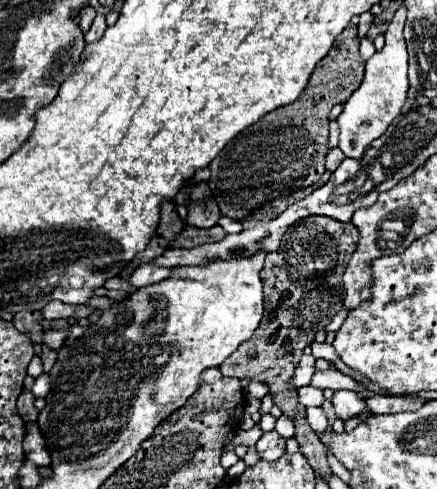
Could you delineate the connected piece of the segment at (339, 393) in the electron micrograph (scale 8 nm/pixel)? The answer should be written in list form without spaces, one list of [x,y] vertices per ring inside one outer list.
[[[335,390],[331,402],[335,406],[337,418],[341,418],[341,420],[347,420],[365,410],[365,400],[359,398],[359,394],[353,390]]]

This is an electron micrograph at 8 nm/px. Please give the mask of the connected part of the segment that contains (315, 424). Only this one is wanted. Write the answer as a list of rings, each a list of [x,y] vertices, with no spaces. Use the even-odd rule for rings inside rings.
[[[319,406],[305,408],[305,418],[307,418],[309,426],[313,428],[313,432],[317,436],[321,436],[321,434],[325,434],[329,430],[329,422],[327,422],[327,418],[325,418],[325,414],[323,414],[323,410]]]

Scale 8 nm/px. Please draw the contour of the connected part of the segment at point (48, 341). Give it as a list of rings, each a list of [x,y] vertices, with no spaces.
[[[47,330],[43,334],[43,344],[49,348],[57,348],[59,344],[63,344],[63,338],[67,338],[67,332],[63,330]]]

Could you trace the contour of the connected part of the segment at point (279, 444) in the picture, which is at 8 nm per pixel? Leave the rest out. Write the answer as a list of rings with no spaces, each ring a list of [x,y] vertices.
[[[275,430],[265,432],[257,442],[257,454],[261,460],[277,460],[285,454],[285,438],[279,436]]]

